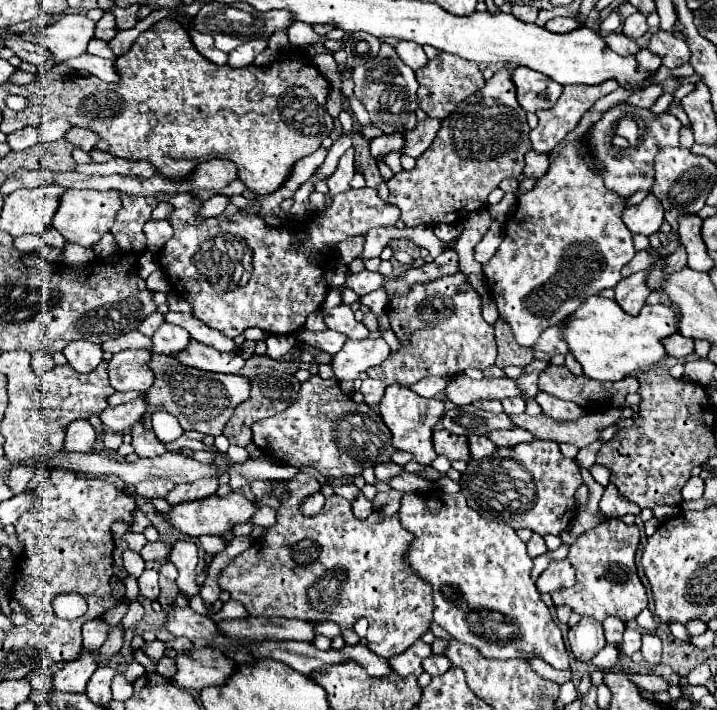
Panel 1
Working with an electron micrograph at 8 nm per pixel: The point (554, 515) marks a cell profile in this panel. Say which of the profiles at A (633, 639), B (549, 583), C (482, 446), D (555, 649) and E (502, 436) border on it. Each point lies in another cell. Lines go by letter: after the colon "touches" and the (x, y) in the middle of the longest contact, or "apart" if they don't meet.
A: apart
B: apart
C: touches (486, 456)
D: touches (482, 515)
E: touches (516, 444)

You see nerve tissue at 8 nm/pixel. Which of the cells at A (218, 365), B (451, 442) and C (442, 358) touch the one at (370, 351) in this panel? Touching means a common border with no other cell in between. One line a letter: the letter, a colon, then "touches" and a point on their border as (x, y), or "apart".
A: apart
B: apart
C: touches (379, 363)

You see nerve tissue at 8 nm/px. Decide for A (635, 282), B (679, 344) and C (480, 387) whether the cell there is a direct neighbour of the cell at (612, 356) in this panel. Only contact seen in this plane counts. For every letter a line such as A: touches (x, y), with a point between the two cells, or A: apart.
A: touches (625, 311)
B: touches (665, 347)
C: apart

